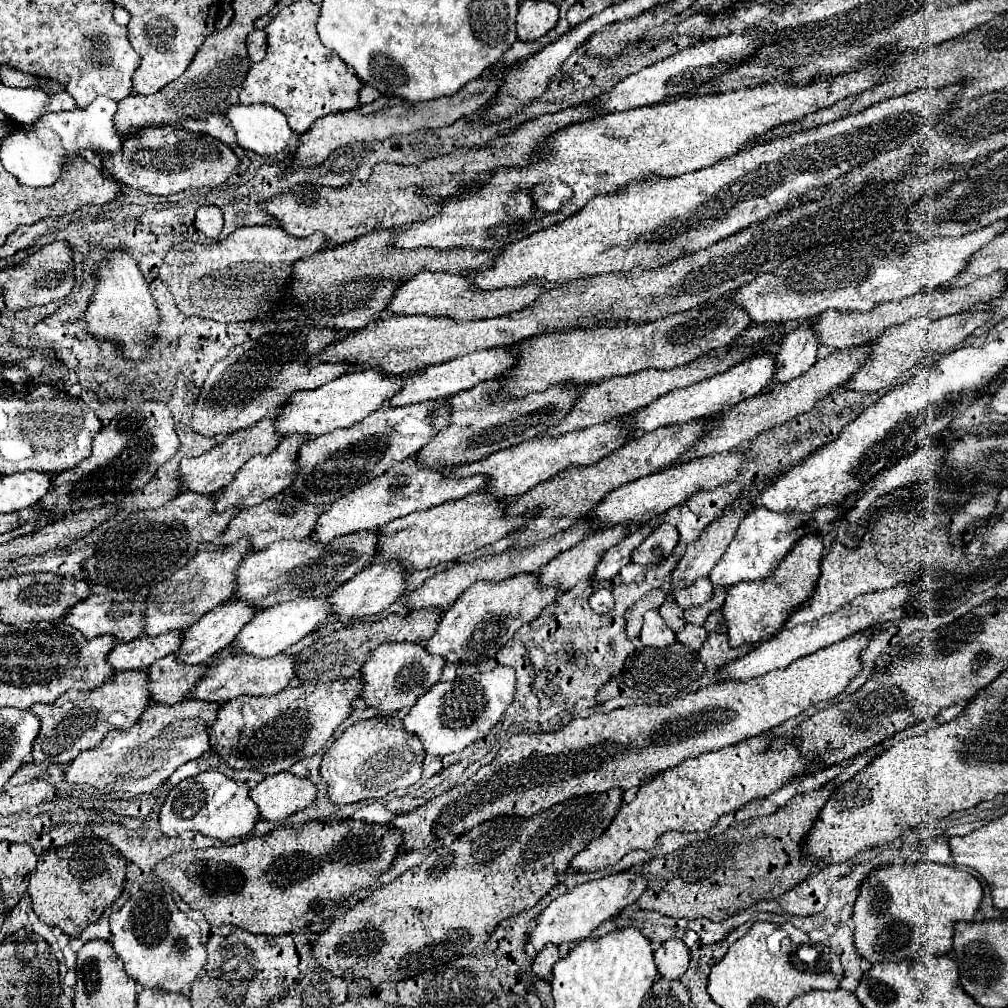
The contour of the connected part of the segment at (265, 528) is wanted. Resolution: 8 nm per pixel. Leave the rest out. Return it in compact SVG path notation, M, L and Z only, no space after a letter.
M278 493L276 497L264 501L256 507L238 511L234 515L234 519L228 523L228 527L220 533L216 543L230 545L232 541L236 541L240 537L248 537L250 551L260 551L278 539L308 539L308 531L312 531L312 523L316 523L316 515L320 515L320 511L322 511L322 507L318 507L318 505L308 505L300 499L296 499L294 495Z

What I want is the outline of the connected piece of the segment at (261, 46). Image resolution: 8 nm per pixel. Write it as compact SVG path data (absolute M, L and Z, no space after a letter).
M255 29L246 39L248 57L250 61L260 61L262 55L266 55L266 34L263 30Z

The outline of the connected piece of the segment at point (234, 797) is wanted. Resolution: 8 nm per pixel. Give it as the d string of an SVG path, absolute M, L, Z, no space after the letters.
M206 771L184 779L168 793L160 807L160 831L168 837L174 837L182 831L198 831L218 841L244 837L258 821L258 807L248 797L248 791L250 787L246 783L228 779L218 771Z

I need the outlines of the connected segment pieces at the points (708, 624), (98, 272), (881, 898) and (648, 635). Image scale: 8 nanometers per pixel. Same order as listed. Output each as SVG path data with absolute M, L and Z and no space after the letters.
M720 609L708 615L708 619L704 621L704 629L708 633L712 633L712 631L722 631L724 633L726 631L726 621L724 621L724 615L722 615Z
M114 249L106 253L92 271L96 277L96 287L90 295L90 303L84 311L84 321L88 331L98 341L116 341L124 359L130 361L148 361L150 347L158 339L158 305L148 291L146 279L138 269L138 263L128 251Z
M914 863L914 865L884 865L874 869L862 883L860 895L854 903L854 947L860 957L870 963L884 961L918 961L924 957L938 957L952 951L954 923L972 921L982 901L982 885L970 873L938 863Z
M650 609L644 613L644 625L640 631L640 639L644 645L650 645L650 647L666 647L676 641L674 631L666 627L658 609Z

